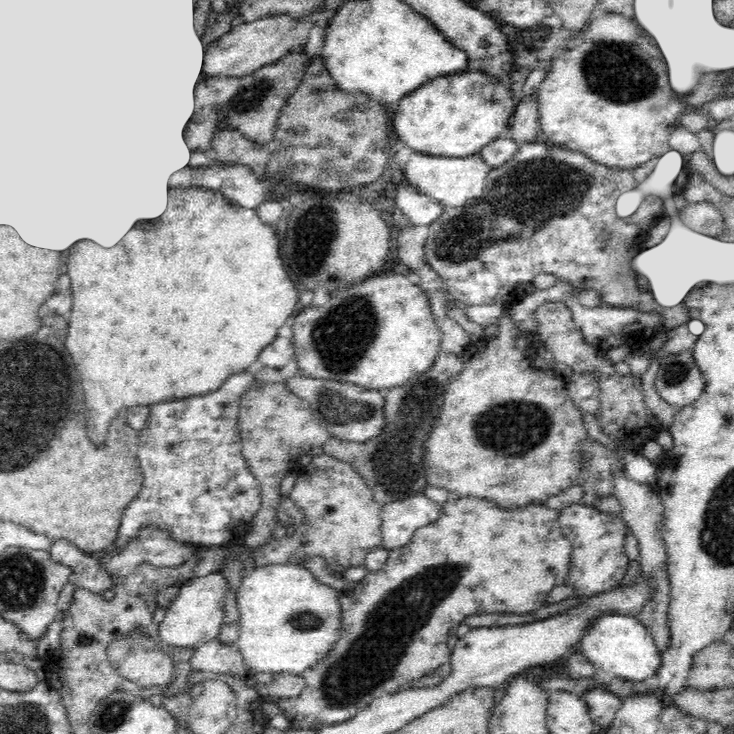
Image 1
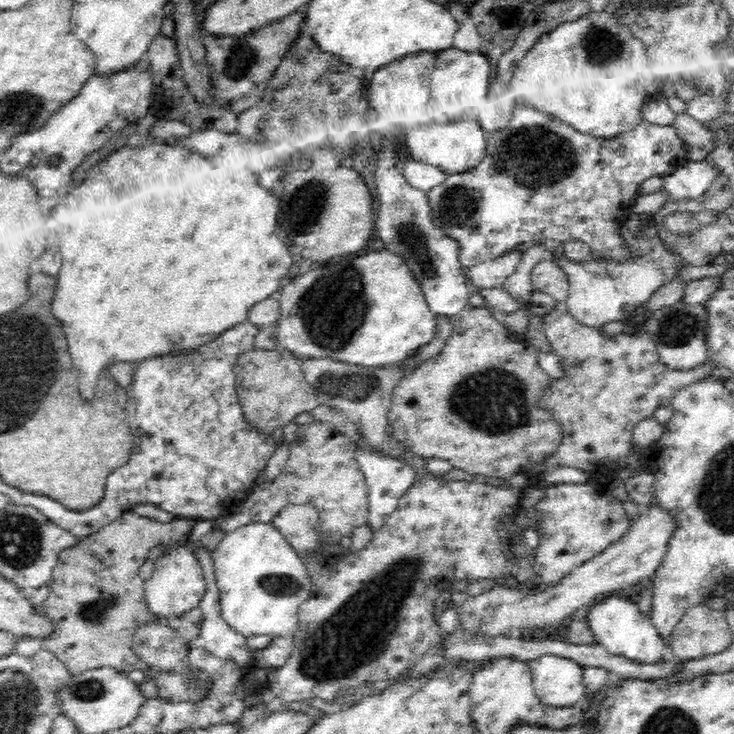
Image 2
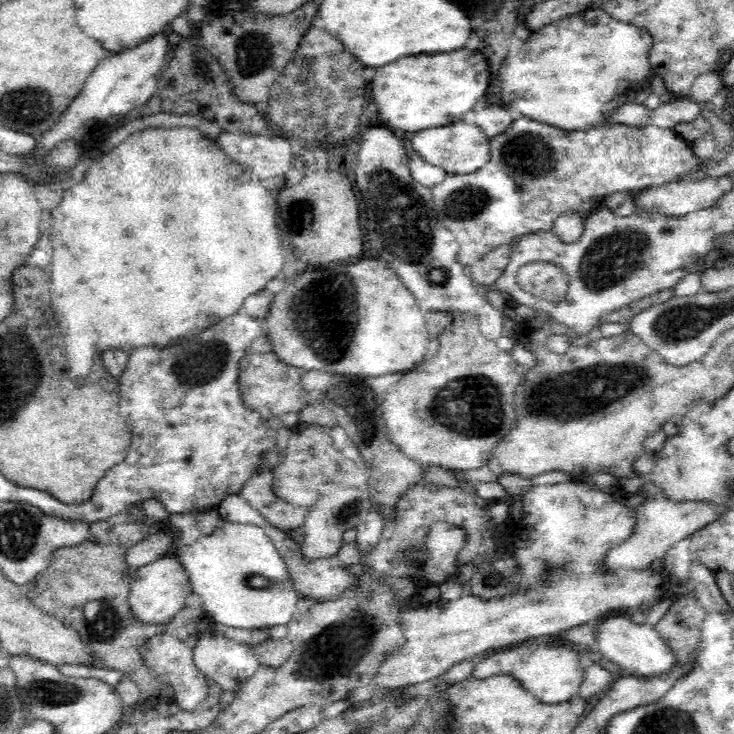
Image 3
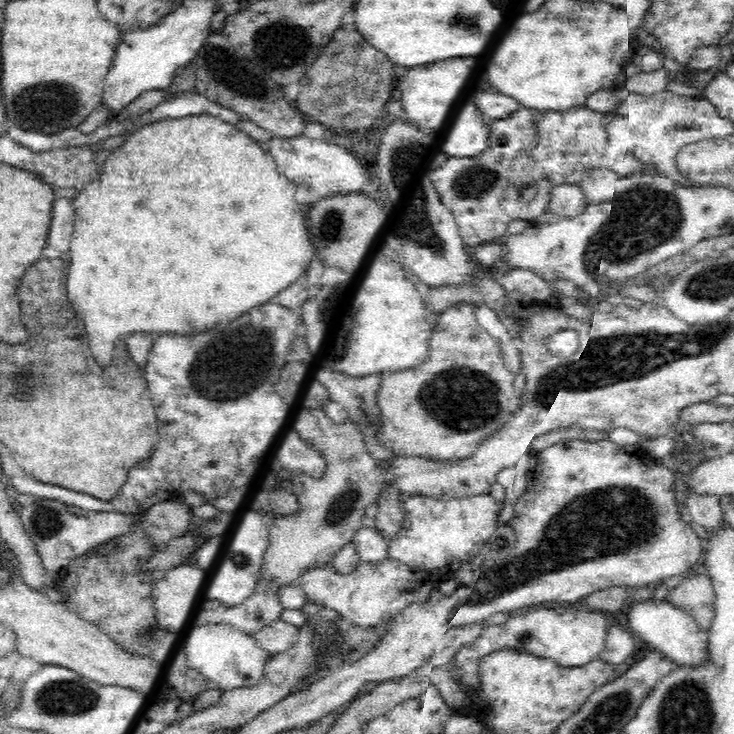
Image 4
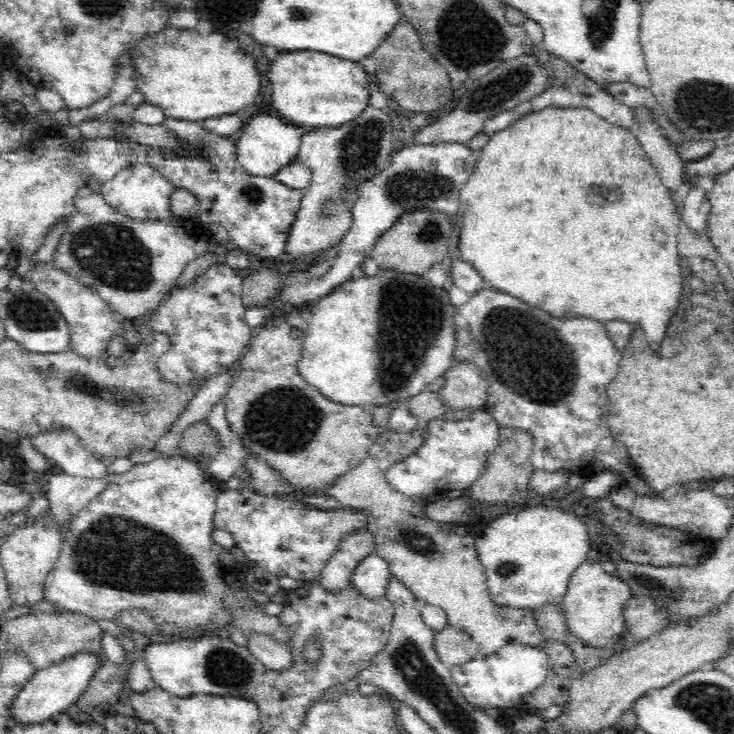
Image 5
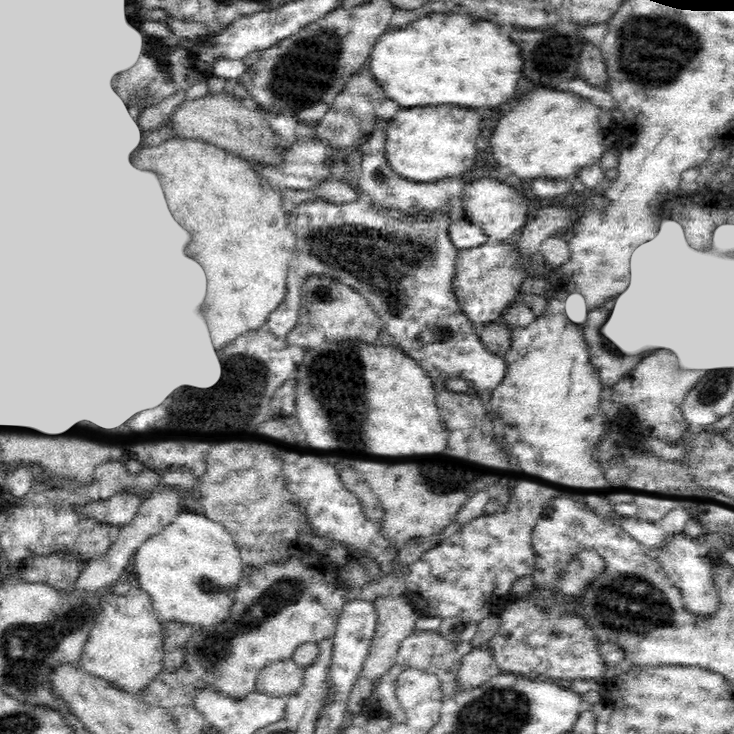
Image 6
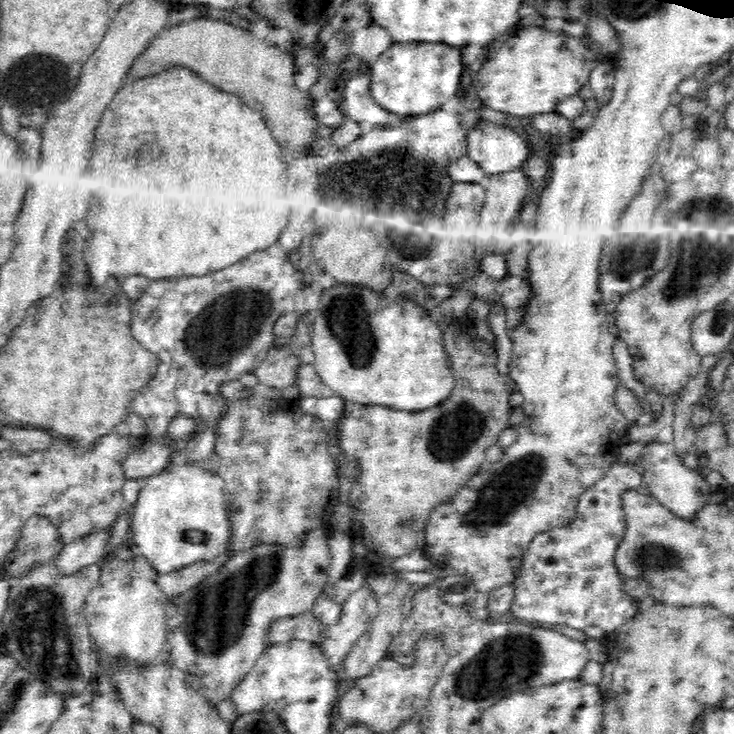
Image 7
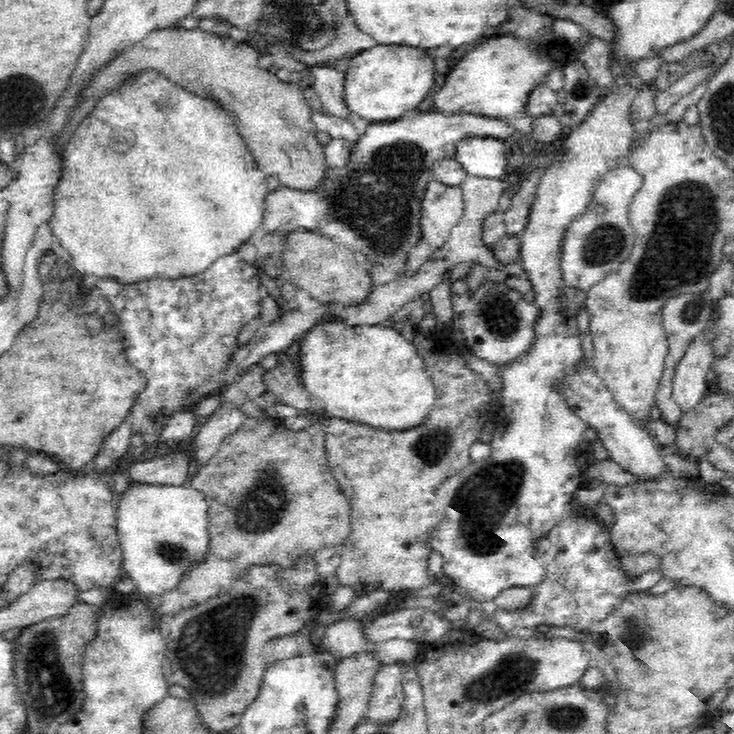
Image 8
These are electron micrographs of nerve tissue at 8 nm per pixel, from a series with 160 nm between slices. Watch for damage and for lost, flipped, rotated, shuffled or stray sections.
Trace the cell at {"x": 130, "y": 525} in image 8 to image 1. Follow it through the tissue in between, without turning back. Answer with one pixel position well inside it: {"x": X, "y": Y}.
{"x": 287, "y": 620}

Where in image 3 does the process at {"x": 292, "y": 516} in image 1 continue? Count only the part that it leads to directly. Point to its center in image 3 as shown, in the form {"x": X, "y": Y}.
{"x": 272, "y": 389}

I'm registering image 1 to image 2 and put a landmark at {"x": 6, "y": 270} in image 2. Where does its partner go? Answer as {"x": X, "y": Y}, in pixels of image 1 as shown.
{"x": 15, "y": 303}

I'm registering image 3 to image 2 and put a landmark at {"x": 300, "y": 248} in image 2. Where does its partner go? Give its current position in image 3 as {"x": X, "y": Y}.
{"x": 294, "y": 250}

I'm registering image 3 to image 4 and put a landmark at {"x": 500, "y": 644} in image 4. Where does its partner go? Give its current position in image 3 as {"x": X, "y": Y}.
{"x": 484, "y": 678}

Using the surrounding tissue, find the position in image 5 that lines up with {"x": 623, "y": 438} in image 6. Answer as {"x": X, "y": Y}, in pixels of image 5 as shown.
{"x": 119, "y": 367}

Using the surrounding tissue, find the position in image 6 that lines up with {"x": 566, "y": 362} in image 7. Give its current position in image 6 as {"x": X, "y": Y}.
{"x": 558, "y": 433}

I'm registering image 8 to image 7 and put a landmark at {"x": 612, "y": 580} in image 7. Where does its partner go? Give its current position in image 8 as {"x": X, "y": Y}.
{"x": 598, "y": 576}

